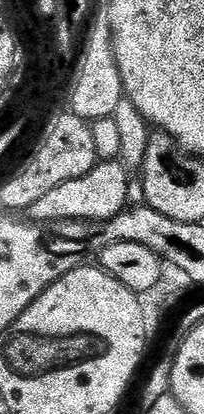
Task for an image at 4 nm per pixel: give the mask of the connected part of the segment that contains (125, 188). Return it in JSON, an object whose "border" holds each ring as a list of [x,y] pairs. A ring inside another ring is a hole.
{"border":[[[120,160],[103,161],[87,175],[79,175],[79,179],[71,179],[71,183],[63,183],[53,188],[48,195],[43,195],[27,210],[28,220],[38,223],[50,221],[110,221],[115,215],[124,213],[129,201],[129,173],[121,166]]]}

